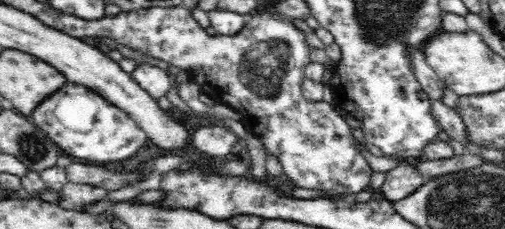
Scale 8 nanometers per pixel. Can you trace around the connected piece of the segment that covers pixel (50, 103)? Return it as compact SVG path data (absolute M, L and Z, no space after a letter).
M67 84L59 93L41 102L29 119L58 146L62 154L77 158L77 162L123 162L135 156L147 144L145 133L127 114L93 91L78 85Z

